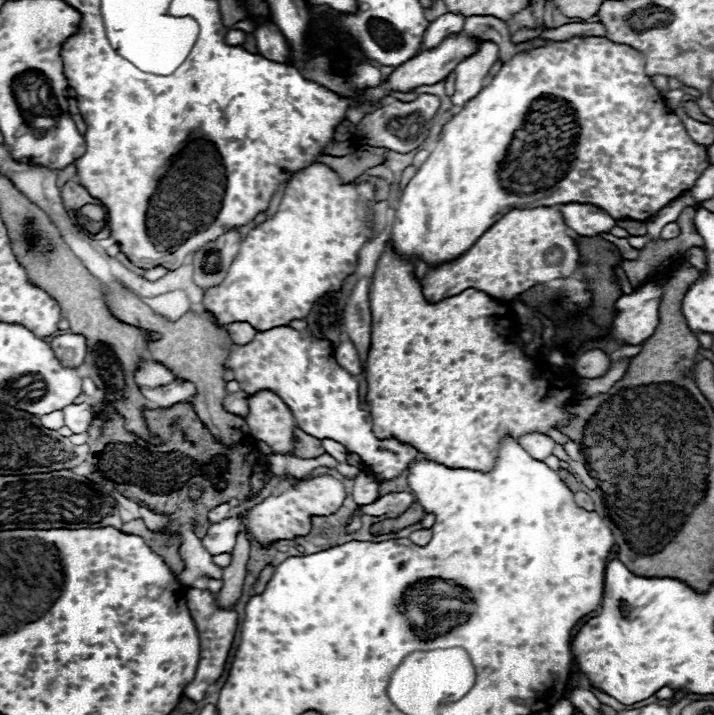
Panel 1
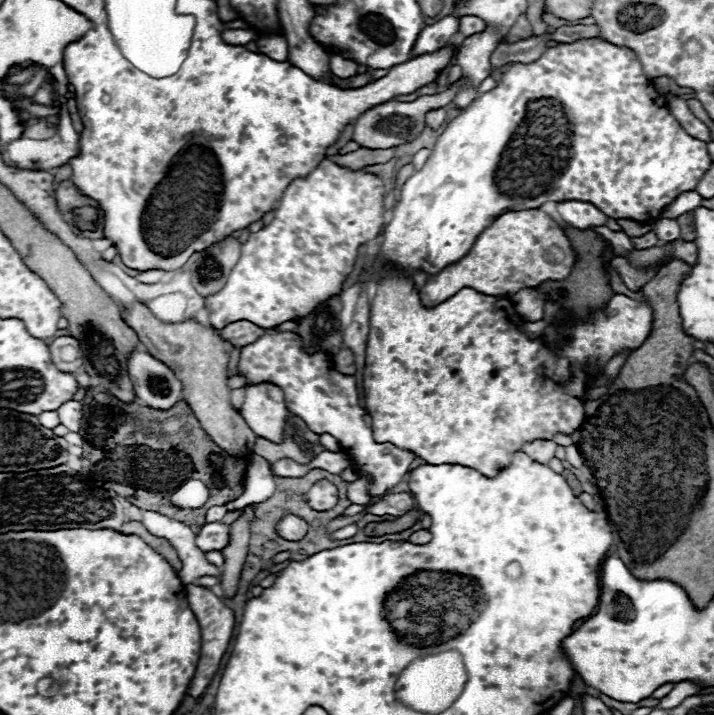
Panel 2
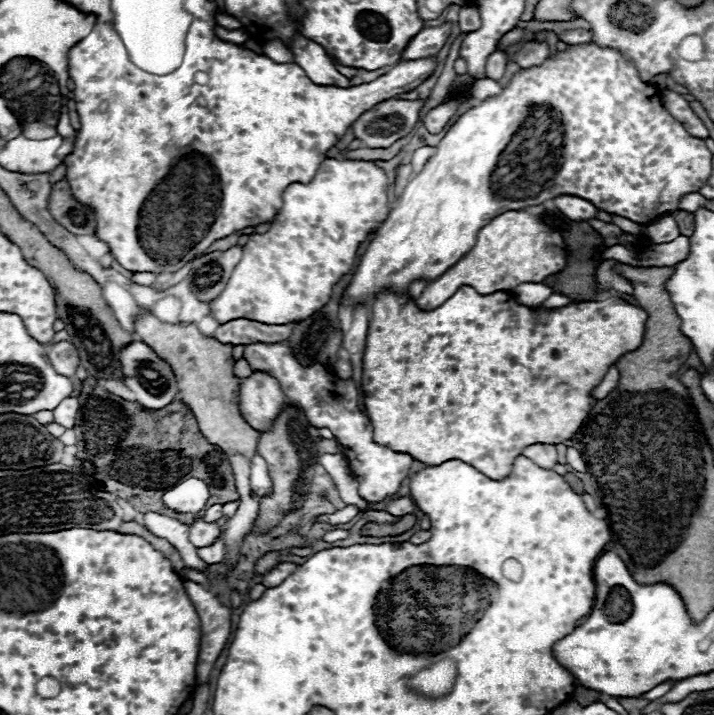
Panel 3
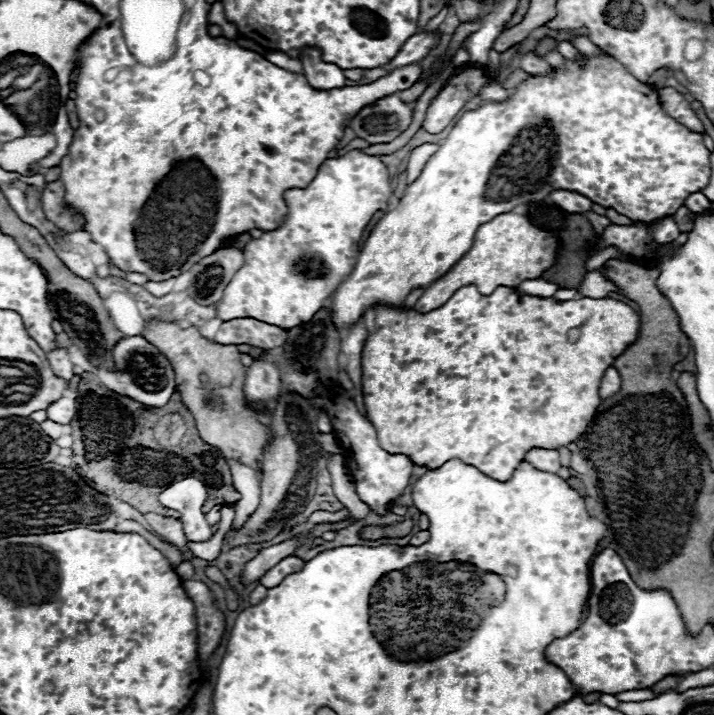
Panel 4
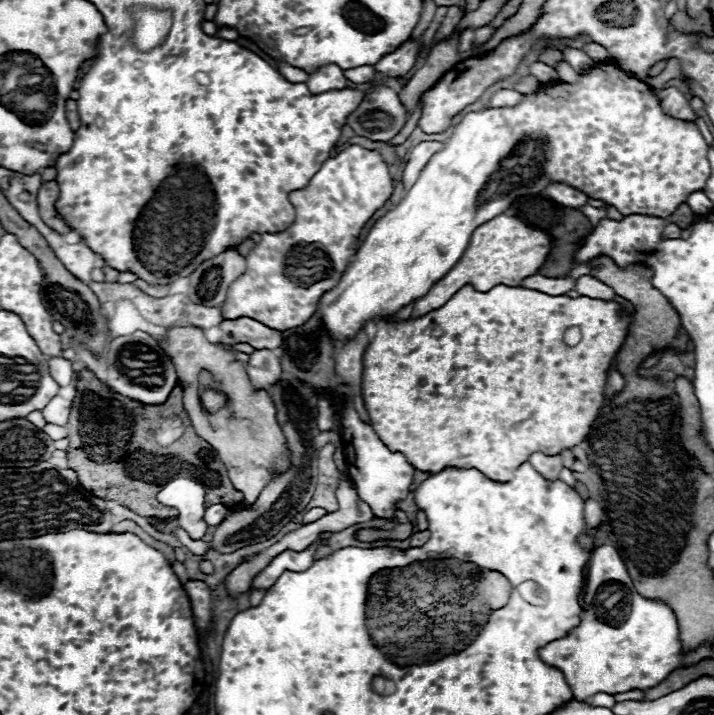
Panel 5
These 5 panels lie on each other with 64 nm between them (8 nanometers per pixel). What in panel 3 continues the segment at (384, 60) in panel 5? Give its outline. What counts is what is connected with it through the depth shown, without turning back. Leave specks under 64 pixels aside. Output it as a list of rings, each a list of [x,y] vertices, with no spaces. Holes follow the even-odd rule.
[[[442,24],[436,28],[424,28],[420,30],[404,48],[402,52],[402,62],[408,60],[420,60],[428,58],[440,52],[440,48],[446,44],[446,38],[450,34],[450,24]]]

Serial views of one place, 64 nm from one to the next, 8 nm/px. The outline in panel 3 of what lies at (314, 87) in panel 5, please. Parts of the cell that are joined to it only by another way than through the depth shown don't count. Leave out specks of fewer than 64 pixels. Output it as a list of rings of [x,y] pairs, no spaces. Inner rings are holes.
[[[298,36],[294,40],[294,48],[290,48],[296,56],[296,64],[306,72],[306,76],[318,84],[318,86],[338,86],[348,88],[348,78],[344,78],[336,66],[328,60],[322,46],[306,40],[304,36]]]

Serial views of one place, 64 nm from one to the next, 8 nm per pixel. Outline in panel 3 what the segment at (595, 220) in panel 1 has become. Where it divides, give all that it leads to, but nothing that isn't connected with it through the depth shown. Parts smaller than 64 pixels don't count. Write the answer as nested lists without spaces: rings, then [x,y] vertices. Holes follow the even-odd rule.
[[[562,194],[554,198],[556,208],[570,220],[590,220],[596,218],[596,206],[584,198]]]

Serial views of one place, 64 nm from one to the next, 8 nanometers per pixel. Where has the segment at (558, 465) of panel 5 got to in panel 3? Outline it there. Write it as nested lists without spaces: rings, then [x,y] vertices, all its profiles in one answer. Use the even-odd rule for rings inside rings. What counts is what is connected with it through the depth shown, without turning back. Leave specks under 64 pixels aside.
[[[532,444],[532,446],[524,448],[522,454],[546,470],[552,470],[556,464],[556,458],[558,458],[554,444]]]

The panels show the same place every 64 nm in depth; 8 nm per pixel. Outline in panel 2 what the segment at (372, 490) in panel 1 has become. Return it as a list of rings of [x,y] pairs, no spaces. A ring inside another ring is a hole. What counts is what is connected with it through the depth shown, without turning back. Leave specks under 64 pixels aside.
[[[359,477],[354,482],[348,482],[348,490],[346,490],[346,498],[352,502],[352,504],[360,504],[360,506],[366,506],[370,504],[370,496],[366,494],[366,480],[362,480]]]

